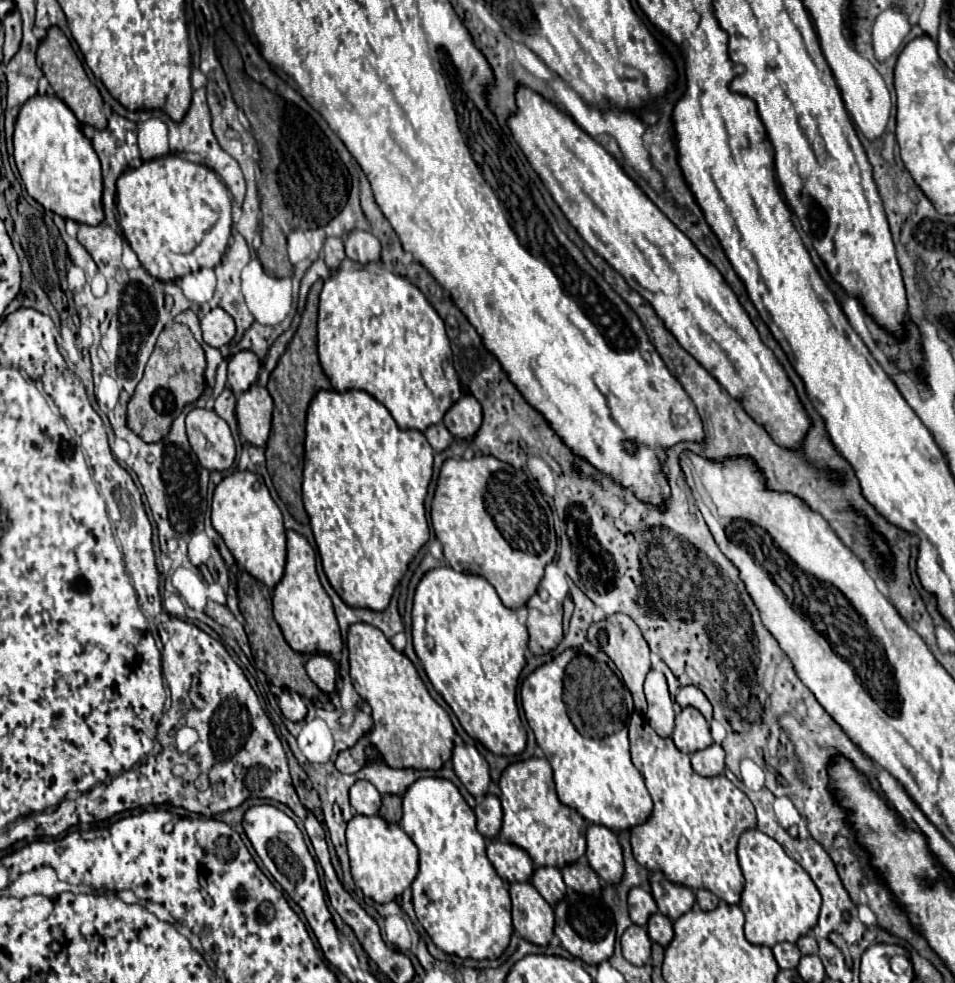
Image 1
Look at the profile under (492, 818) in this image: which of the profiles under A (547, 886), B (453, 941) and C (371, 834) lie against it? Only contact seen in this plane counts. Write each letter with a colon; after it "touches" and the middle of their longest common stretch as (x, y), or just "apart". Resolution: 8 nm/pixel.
A: apart
B: touches (477, 827)
C: apart

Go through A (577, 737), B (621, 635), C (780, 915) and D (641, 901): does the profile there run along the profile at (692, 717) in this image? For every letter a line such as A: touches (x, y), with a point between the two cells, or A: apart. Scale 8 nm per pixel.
A: apart
B: apart
C: apart
D: apart

